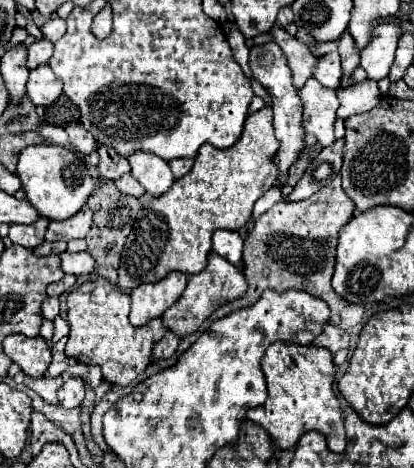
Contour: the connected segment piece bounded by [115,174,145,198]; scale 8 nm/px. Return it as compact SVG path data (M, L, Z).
M123 174L119 180L115 180L115 186L117 186L123 194L131 194L131 196L135 196L135 198L139 198L139 196L145 192L131 174Z

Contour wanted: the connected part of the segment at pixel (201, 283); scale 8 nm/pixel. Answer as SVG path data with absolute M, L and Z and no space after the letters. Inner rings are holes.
M211 252L207 268L199 274L189 276L185 292L181 294L181 298L173 306L169 306L165 310L161 320L175 336L183 338L183 336L195 332L219 306L223 306L235 298L241 298L245 294L245 290L247 290L247 282L243 278L243 272L237 266L229 264L225 258L221 258L219 254Z

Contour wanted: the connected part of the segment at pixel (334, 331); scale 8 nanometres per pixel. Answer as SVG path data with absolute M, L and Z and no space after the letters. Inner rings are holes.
M325 324L323 332L313 340L313 346L323 346L331 354L335 354L335 352L339 352L339 350L343 350L343 348L349 346L349 336L339 326Z

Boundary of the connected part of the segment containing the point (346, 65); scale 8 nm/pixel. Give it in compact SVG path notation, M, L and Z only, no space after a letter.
M345 30L345 34L339 38L339 54L341 54L341 66L343 66L343 80L341 88L347 86L345 78L359 66L359 48L355 46L355 38Z

